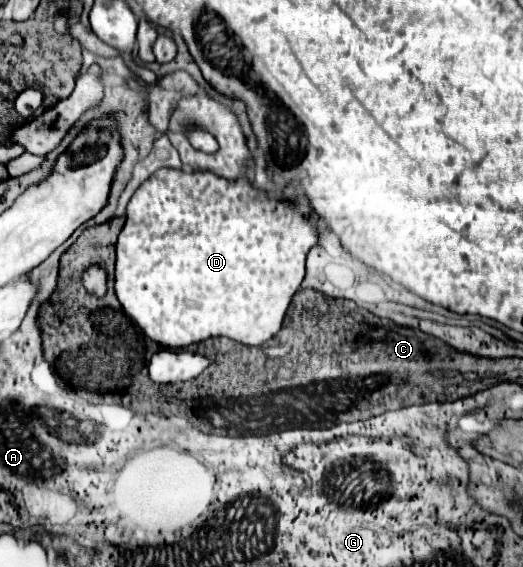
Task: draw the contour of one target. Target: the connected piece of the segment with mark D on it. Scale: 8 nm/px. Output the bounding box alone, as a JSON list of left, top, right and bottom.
[114,168,318,348]

